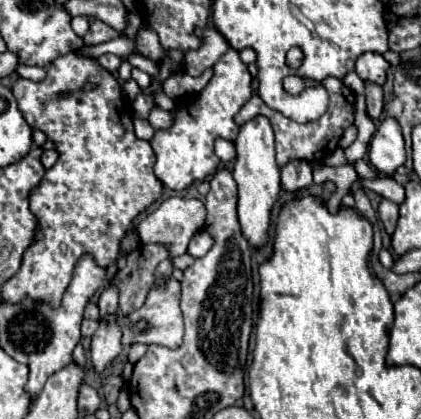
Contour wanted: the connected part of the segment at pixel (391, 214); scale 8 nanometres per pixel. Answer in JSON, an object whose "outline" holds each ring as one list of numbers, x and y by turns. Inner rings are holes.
{"outline":[[381,199,381,203,379,203,379,219,381,219,385,231,389,235,393,235,397,219,399,219,399,205,391,203,389,199]]}

